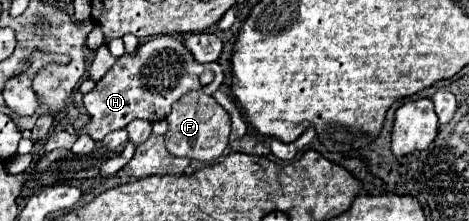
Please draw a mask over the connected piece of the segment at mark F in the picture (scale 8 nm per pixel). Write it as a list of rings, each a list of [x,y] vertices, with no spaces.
[[[203,90],[181,96],[173,104],[167,116],[167,122],[169,122],[169,130],[165,134],[165,146],[173,156],[185,156],[191,160],[211,162],[211,160],[217,160],[227,148],[227,138],[231,132],[231,118],[223,110],[223,106],[217,104],[217,100],[205,94]]]

